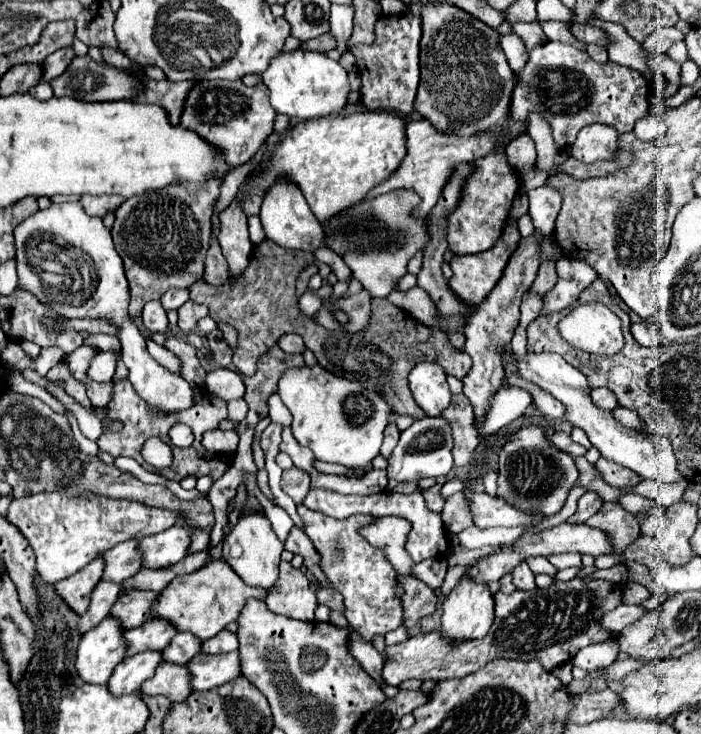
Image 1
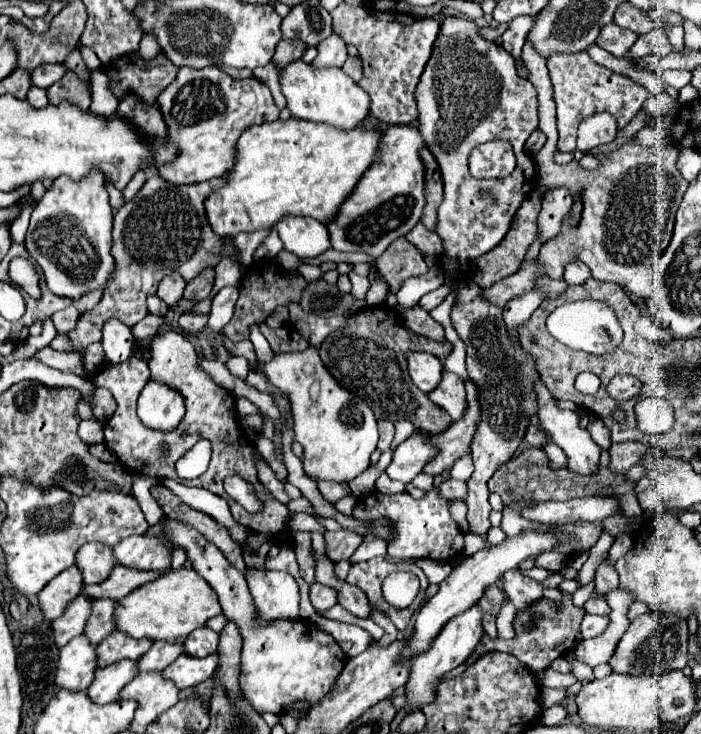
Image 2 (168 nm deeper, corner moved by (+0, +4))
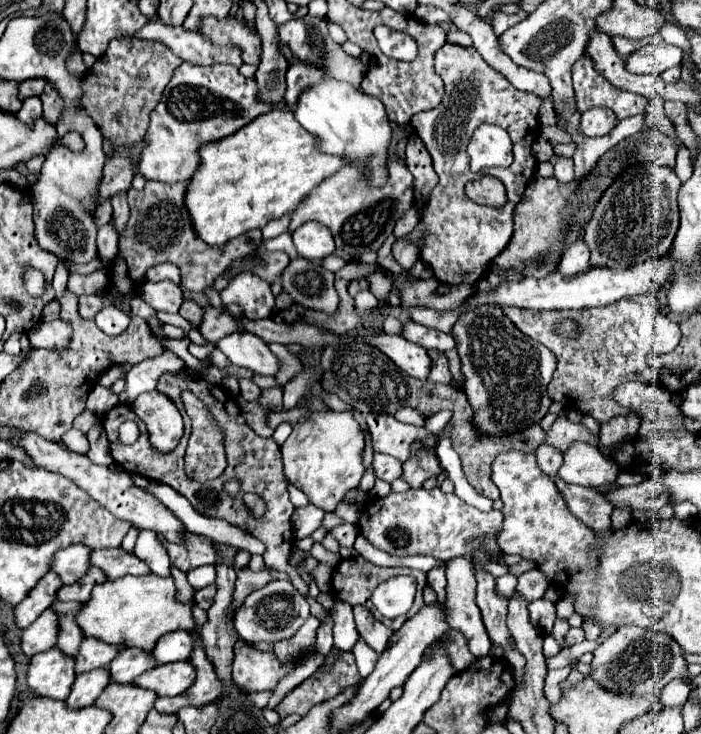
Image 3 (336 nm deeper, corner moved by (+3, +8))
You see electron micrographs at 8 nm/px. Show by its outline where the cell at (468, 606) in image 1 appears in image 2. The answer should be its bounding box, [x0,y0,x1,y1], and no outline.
[407,605,483,711]

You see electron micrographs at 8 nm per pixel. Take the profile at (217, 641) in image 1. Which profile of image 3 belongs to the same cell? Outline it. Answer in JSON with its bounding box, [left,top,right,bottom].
[150,631,192,667]

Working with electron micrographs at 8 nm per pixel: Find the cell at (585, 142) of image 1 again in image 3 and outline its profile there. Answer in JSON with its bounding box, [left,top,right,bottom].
[580,107,616,137]

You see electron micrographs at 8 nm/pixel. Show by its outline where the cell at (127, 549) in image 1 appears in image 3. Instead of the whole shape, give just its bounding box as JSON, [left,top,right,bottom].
[50,545,90,585]

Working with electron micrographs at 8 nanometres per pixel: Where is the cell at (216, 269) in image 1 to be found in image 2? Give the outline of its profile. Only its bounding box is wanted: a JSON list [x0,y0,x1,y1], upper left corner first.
[185,267,215,301]

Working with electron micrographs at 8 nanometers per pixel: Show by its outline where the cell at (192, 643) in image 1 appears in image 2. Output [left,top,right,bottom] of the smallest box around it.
[137,641,183,671]

